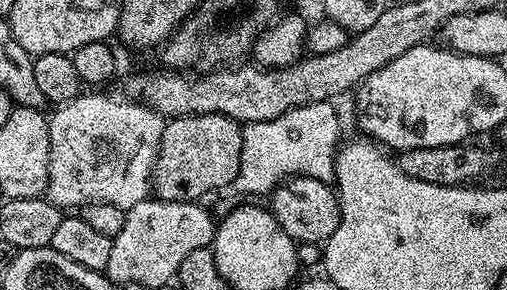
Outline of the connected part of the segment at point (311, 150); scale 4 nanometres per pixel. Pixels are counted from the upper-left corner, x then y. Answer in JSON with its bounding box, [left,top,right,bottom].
[233,101,342,196]

